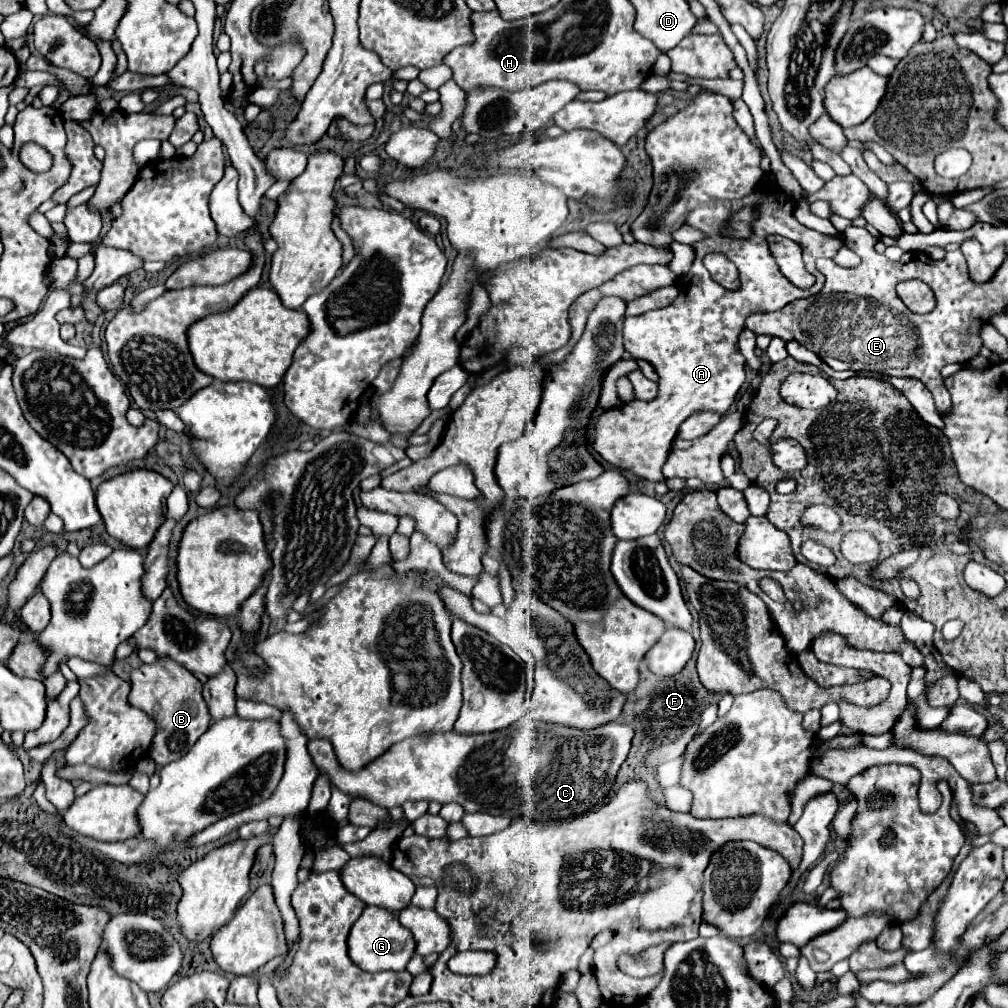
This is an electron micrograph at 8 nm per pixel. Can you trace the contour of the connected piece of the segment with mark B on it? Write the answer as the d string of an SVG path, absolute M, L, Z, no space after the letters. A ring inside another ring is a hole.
M158 657L152 665L140 665L132 673L132 691L128 701L144 709L156 723L158 731L150 745L150 759L156 765L168 765L190 751L200 735L210 727L210 713L202 697L202 683L170 657Z

